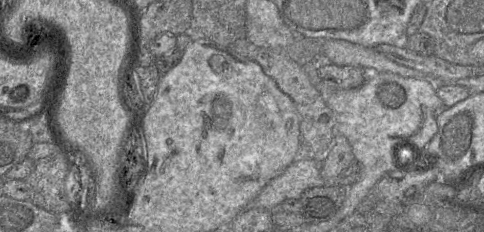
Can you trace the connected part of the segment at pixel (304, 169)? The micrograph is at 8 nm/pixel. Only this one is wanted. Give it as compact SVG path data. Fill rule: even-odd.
M298 156L282 174L272 179L263 188L252 205L276 210L286 199L300 199L306 190L323 185L325 181L321 175L321 163L310 156Z

